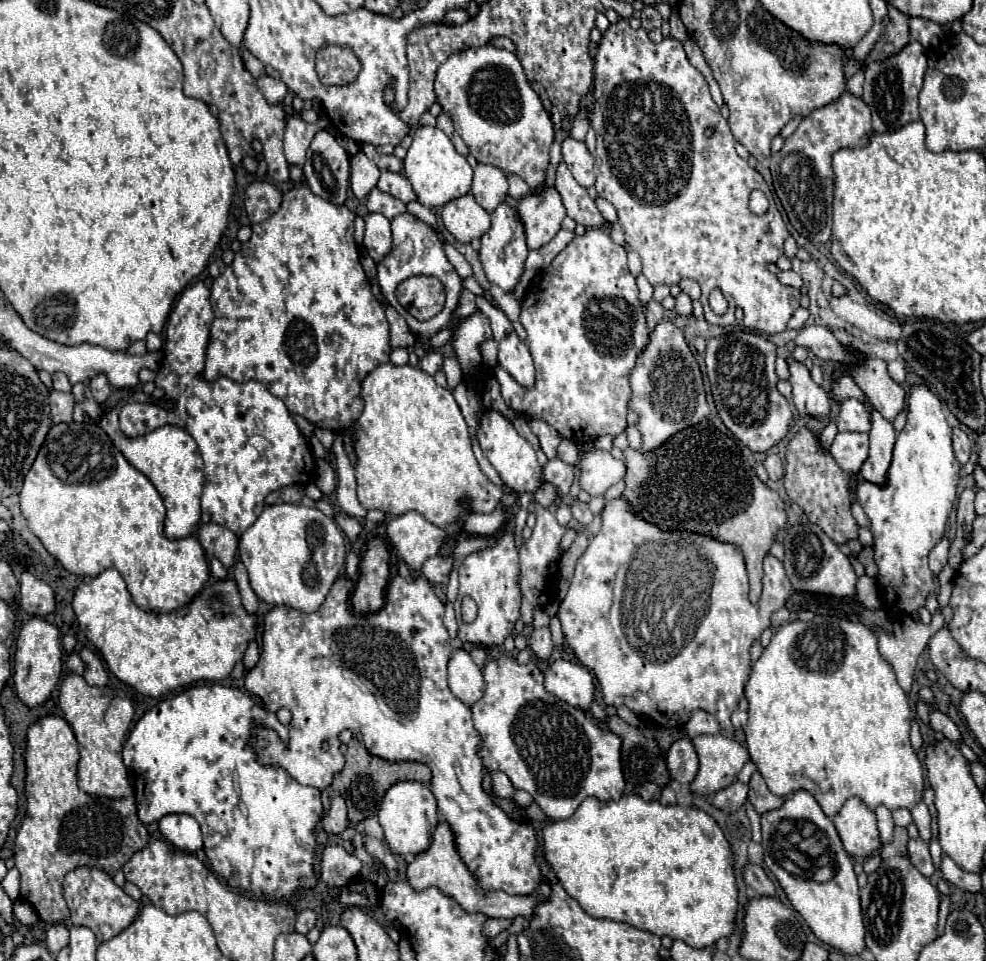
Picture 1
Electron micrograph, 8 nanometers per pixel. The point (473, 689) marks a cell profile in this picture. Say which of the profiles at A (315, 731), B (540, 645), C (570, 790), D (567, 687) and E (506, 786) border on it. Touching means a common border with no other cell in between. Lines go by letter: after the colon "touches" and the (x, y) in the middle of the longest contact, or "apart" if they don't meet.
A: touches (448, 685)
B: apart
C: touches (483, 690)
D: apart
E: apart

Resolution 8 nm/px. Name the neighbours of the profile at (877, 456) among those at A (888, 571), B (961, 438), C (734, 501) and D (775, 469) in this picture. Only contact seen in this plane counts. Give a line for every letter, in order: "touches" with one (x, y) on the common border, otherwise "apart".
A: touches (887, 468)
B: apart
C: apart
D: apart

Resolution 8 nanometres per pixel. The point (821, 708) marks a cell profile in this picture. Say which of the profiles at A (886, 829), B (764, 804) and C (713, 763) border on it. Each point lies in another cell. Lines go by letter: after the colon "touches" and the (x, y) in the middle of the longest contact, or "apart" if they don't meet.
A: touches (884, 806)
B: touches (767, 786)
C: touches (747, 749)

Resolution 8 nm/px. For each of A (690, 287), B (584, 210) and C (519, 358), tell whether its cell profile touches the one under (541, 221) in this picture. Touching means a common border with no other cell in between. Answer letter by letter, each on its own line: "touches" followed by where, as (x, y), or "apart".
A: apart
B: touches (560, 199)
C: apart

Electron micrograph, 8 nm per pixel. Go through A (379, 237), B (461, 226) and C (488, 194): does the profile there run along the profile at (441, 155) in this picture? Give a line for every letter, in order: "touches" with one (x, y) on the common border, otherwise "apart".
A: apart
B: touches (455, 198)
C: touches (471, 180)

